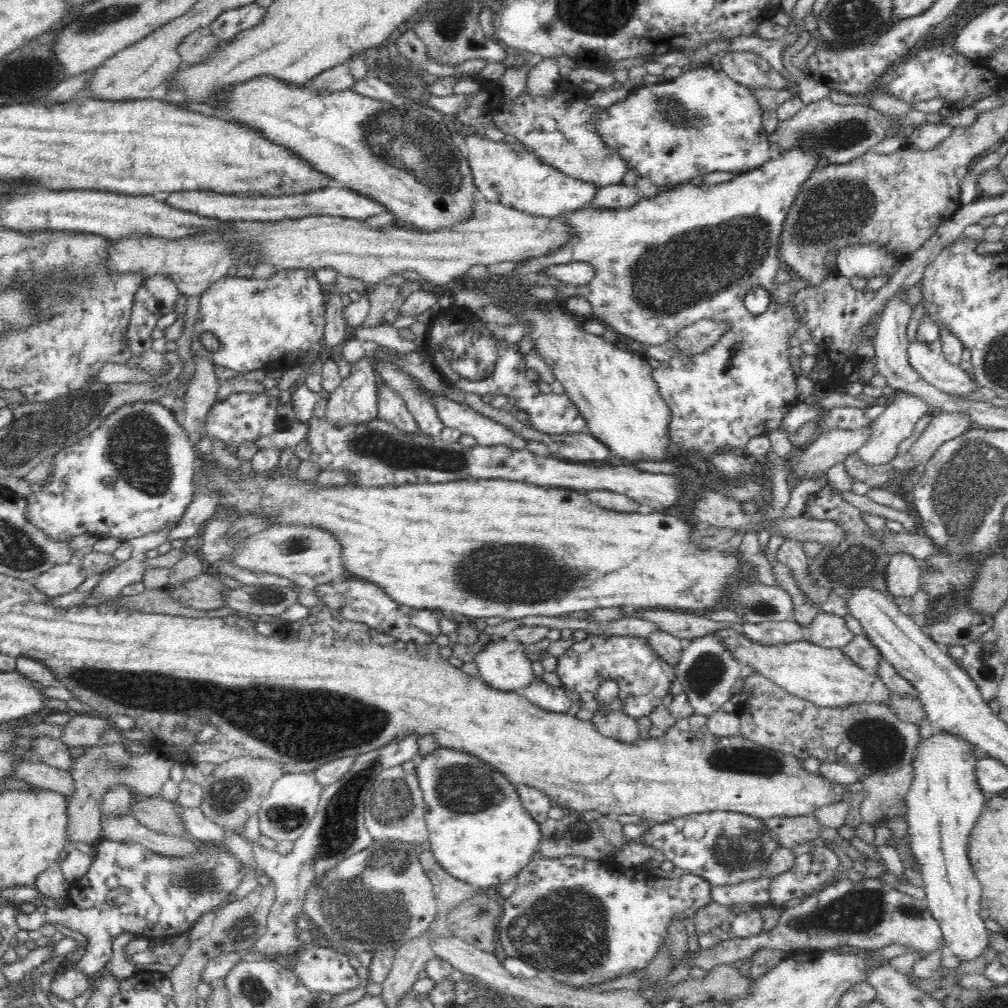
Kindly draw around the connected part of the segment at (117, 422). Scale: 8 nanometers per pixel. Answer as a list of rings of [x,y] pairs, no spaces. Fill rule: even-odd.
[[[136,401],[118,408],[110,416],[107,416],[100,424],[99,427],[91,432],[88,436],[79,440],[72,446],[64,447],[60,452],[57,452],[54,456],[54,465],[51,471],[51,475],[42,484],[41,491],[30,493],[27,496],[27,506],[25,508],[25,517],[27,520],[34,524],[37,528],[40,528],[49,538],[53,540],[73,540],[74,537],[82,534],[90,533],[90,535],[98,538],[118,538],[120,542],[126,542],[132,540],[132,538],[140,538],[144,534],[150,534],[150,532],[158,532],[162,528],[176,527],[178,522],[184,518],[185,510],[188,505],[193,501],[193,465],[195,462],[195,452],[192,443],[189,439],[189,434],[182,428],[182,425],[176,420],[174,413],[168,407],[158,403],[158,401]],[[118,477],[119,482],[113,486],[106,487],[104,480],[106,478]]]

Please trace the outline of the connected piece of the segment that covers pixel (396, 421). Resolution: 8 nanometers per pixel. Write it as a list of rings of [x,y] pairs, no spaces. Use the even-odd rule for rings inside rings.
[[[380,381],[377,386],[378,406],[377,416],[394,424],[398,429],[406,433],[416,433],[416,435],[428,435],[420,430],[415,418],[410,414],[404,399],[398,392],[388,387],[386,383]]]

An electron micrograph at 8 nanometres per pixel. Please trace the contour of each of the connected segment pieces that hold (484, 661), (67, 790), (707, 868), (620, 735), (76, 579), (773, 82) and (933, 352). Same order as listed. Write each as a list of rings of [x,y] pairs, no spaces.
[[[493,637],[492,643],[484,647],[478,653],[474,661],[478,666],[480,678],[490,687],[502,692],[518,692],[519,689],[530,686],[532,682],[547,682],[548,684],[560,687],[562,681],[556,673],[544,673],[541,677],[536,677],[534,670],[532,670],[532,663],[527,656],[524,644],[518,642],[513,637],[498,638]]]
[[[20,759],[13,768],[13,778],[24,780],[34,787],[56,791],[66,798],[73,791],[73,776],[70,771]]]
[[[720,810],[687,814],[670,822],[655,823],[642,838],[642,843],[658,848],[678,868],[705,878],[711,886],[726,886],[760,878],[770,856],[779,847],[761,818]]]
[[[606,707],[593,712],[591,721],[604,736],[622,742],[635,741],[638,736],[638,722],[622,710],[608,710]]]
[[[66,563],[54,566],[51,570],[40,574],[33,580],[36,589],[46,597],[58,597],[77,590],[89,576],[90,570],[74,564]]]
[[[732,52],[722,56],[722,71],[736,83],[752,90],[768,87],[774,90],[786,89],[788,80],[783,75],[764,64],[764,58],[752,52]]]
[[[941,338],[931,343],[913,342],[907,348],[909,365],[932,386],[948,394],[968,394],[983,390],[970,372],[948,362],[941,349]]]

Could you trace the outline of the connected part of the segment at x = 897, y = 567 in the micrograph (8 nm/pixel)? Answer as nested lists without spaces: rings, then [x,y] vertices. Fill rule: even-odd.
[[[904,552],[890,555],[890,558],[884,572],[890,597],[914,597],[921,588],[921,569],[917,560]]]

